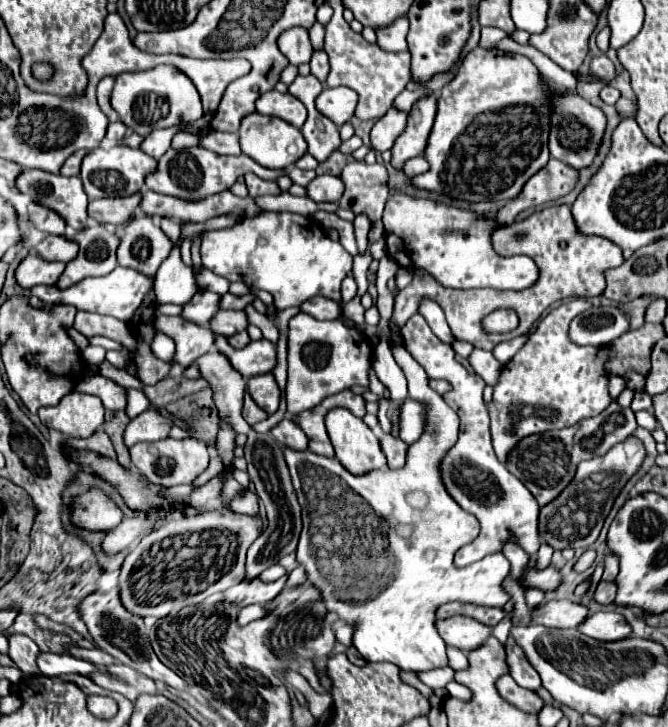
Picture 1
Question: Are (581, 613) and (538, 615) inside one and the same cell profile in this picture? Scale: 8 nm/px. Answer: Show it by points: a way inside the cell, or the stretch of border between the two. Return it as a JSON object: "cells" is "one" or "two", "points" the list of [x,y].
{"cells":"one","points":[[560,614]]}

